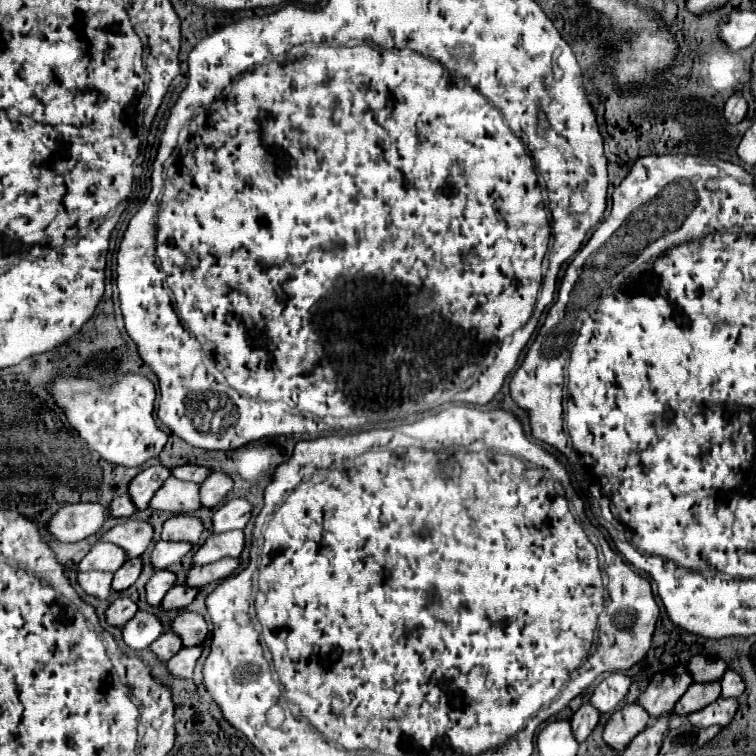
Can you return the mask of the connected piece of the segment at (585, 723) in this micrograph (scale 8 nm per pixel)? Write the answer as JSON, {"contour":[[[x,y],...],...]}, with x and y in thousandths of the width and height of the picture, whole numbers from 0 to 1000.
{"contour":[[[772,929],[759,942],[759,947],[754,950],[754,958],[757,958],[757,968],[759,968],[765,981],[770,981],[770,979],[775,979],[780,974],[780,968],[791,958],[791,950],[794,950],[794,942],[788,942],[788,937],[783,937],[780,929]]]}

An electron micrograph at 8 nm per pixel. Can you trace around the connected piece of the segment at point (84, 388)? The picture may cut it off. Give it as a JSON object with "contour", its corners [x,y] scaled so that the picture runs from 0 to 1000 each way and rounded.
{"contour":[[[185,495],[161,497],[156,508],[140,513],[122,503],[71,500],[66,519],[74,534],[85,540],[93,561],[103,569],[108,582],[148,614],[161,614],[167,619],[185,616],[209,603],[222,582],[220,571],[212,571],[201,550],[206,526],[204,508]]]}

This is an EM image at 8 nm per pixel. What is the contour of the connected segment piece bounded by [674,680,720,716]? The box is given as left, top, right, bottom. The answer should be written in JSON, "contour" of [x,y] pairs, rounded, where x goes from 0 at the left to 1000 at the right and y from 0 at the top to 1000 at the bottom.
{"contour":[[[947,899],[947,905],[915,905],[905,921],[894,929],[892,942],[899,947],[915,944],[929,939],[931,934],[937,934],[939,929],[944,929],[952,921],[952,899]]]}

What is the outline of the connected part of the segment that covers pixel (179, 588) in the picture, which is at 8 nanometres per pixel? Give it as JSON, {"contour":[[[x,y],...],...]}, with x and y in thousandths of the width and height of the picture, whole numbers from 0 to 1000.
{"contour":[[[233,772],[233,775],[217,788],[214,802],[217,802],[220,807],[225,807],[225,804],[246,804],[249,799],[257,796],[257,791],[262,788],[262,783],[265,783],[265,778],[249,778],[246,772]]]}

